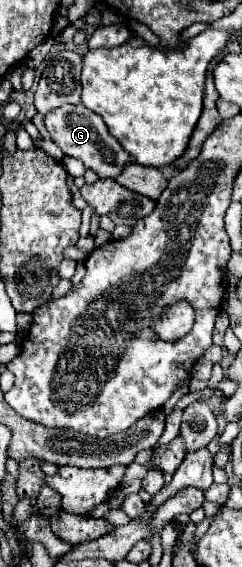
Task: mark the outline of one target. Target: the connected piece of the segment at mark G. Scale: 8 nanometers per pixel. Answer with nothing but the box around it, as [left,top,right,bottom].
[45,103,135,179]

